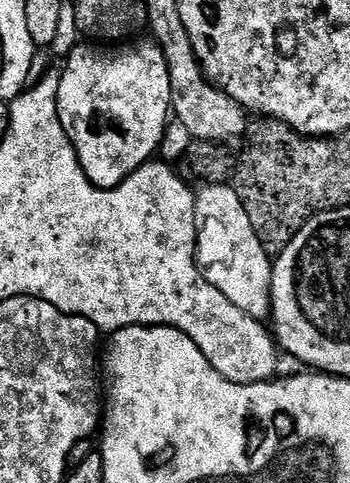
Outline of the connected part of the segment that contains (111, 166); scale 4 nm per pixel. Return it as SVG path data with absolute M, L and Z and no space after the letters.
M136 40L131 44L120 44L113 48L108 44L84 44L88 46L76 46L68 54L68 63L65 64L64 70L59 71L60 87L58 88L58 96L56 103L58 104L58 116L62 128L66 132L66 136L70 140L70 144L76 150L78 160L82 164L82 168L86 172L86 176L95 186L100 186L104 190L114 190L127 180L137 168L144 165L153 157L152 154L160 146L160 141L164 138L164 129L168 126L168 118L170 122L170 111L172 109L172 89L170 88L170 72L166 68L166 56L160 50L159 45L155 41L140 42L144 40Z

